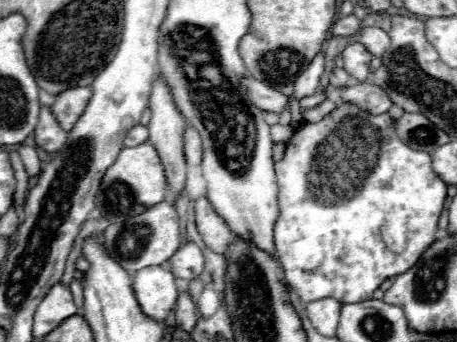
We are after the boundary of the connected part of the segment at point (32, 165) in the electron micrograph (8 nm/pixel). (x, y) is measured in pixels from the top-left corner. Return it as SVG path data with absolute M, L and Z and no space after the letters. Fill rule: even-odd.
M23 144L23 146L19 148L19 154L21 154L21 160L23 160L23 164L25 164L27 174L29 174L29 176L37 176L37 174L41 172L41 160L39 160L35 148Z

